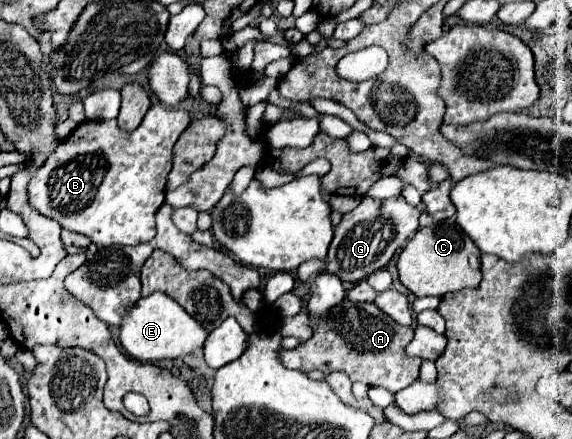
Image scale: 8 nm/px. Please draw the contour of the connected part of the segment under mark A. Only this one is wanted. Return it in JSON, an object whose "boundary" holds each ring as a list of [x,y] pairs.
{"boundary":[[[344,299],[340,305],[330,309],[328,317],[320,323],[310,323],[314,335],[298,345],[296,349],[282,351],[282,361],[290,369],[300,371],[346,371],[352,381],[360,381],[366,385],[378,385],[388,389],[390,393],[398,393],[406,389],[420,375],[420,357],[408,357],[406,345],[412,339],[412,329],[396,323],[374,303],[354,303]]]}

